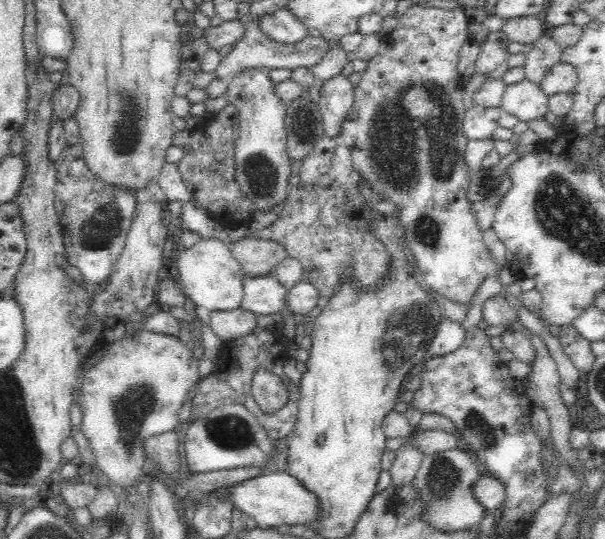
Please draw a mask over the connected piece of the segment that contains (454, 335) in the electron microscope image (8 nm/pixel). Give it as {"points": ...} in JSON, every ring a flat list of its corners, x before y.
{"points":[[443,315,436,324,436,330,428,341,426,356,444,356,455,351,465,339,466,330,462,324]]}

